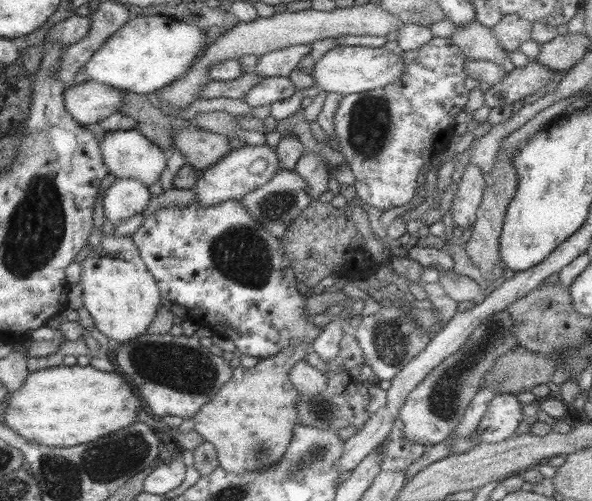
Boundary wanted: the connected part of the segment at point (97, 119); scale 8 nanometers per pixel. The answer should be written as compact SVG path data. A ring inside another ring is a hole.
M88 80L82 83L76 83L71 87L66 88L65 92L65 108L66 110L72 115L72 118L76 120L82 126L89 126L91 124L100 124L110 115L120 112L120 105L122 105L122 94L120 91L126 90L119 90L116 87L108 86L106 84L102 84L102 82L96 82L94 80Z

